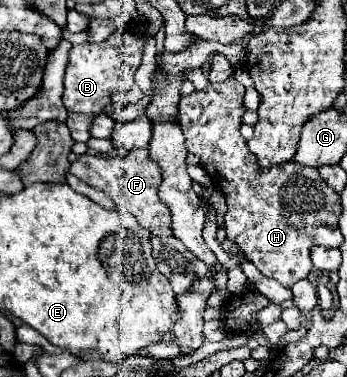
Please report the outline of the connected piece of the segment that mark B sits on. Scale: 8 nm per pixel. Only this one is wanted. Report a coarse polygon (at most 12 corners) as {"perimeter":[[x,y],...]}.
{"perimeter":[[146,35],[74,45],[66,111],[98,115],[130,89]]}

